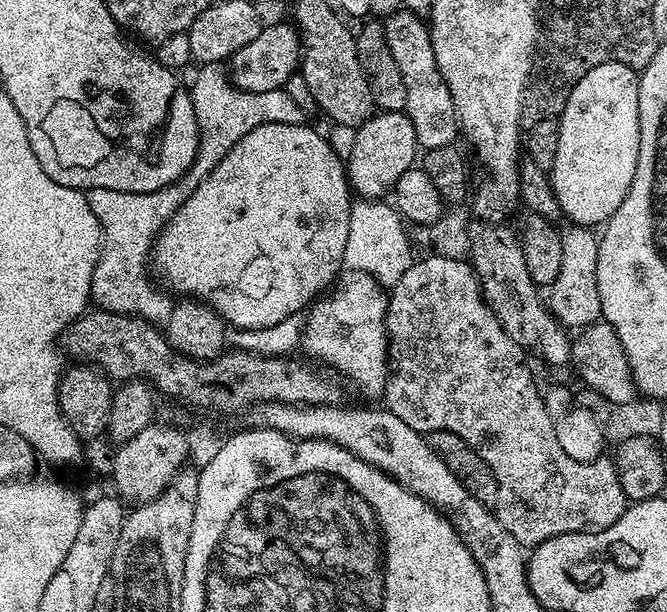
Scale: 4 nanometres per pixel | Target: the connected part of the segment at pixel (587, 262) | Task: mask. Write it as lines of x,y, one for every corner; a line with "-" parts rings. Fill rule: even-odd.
569,223
560,228
562,238
562,266
558,269
558,278
550,285
546,292
548,311
555,316
559,324
568,330
579,330
597,323
601,319
602,302
598,298
598,250
600,242
591,227
583,224

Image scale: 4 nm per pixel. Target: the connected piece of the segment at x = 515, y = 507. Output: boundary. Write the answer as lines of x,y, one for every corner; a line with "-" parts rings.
428,254
425,260
417,259
408,267
406,274
402,274
402,278
398,278
398,282
391,285
388,296
388,313
384,319
384,325
388,331
388,362
390,367
382,397
383,407
393,412
398,418
402,418
402,422
406,422
406,426
410,426
414,431
421,434
437,432
438,430
458,434
458,438
462,438
462,442
466,442
466,446
470,446
480,455
486,462
486,466
490,466
490,470
498,482
498,498
494,505
496,517
502,522
502,526
506,526
506,530
510,530
510,534
514,534
514,538
520,545
535,546
562,534
608,528
614,522
618,522
618,518
622,518
622,514
628,509
630,501
618,482
615,463
608,458
590,462
574,462
574,458
570,458
570,454
566,454
566,450
562,450
562,446
558,446
558,437
554,434
554,424
550,422
550,414
546,414
541,389
539,387
536,389
536,384
532,381
532,372
528,369
527,358
524,357
527,356
525,349
516,344
510,338
510,334
506,334
506,330
500,325
498,318
492,313
492,309
488,307
483,296
480,295
480,281
477,280
476,272
473,271
471,263
467,259
456,259
435,254

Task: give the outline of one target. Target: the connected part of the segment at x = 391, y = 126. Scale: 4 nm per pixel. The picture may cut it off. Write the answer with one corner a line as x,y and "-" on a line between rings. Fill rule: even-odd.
377,111
356,129
354,150
350,150
346,158
348,183
357,197
379,200
393,191
399,176
413,167
417,160
418,145
408,115
404,112

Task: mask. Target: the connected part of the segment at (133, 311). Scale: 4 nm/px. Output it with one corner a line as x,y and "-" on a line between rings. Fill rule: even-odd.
214,64
203,65
199,69
200,73
197,74
196,81
190,84
190,95
200,131
200,141
194,162
186,170
186,174
182,174
182,178
178,178
178,182
174,182
170,186
162,186
162,190
153,192
123,192
105,188
87,189
86,195
90,202
90,210
100,223
100,256
96,259
92,275
91,299
91,303
99,311
117,312
123,316
137,316
157,326
170,322
173,297
157,287
150,275
152,247
156,245
156,238
164,229
165,222
175,214
178,206
182,206
182,202
186,202
186,198
190,198
190,194
194,194
194,190
198,190
198,186
208,177
210,170
214,170
214,166
218,166
218,162
222,162
222,158
226,154
230,154
230,150
234,150
234,146
238,142
242,142
242,138
246,138
246,134
250,134
250,130
263,124
305,123
306,112
298,106
298,103
294,102
293,98
290,98
290,94
285,90
275,88
265,92
244,92
232,83
226,75
225,69
224,72
222,69
223,67

